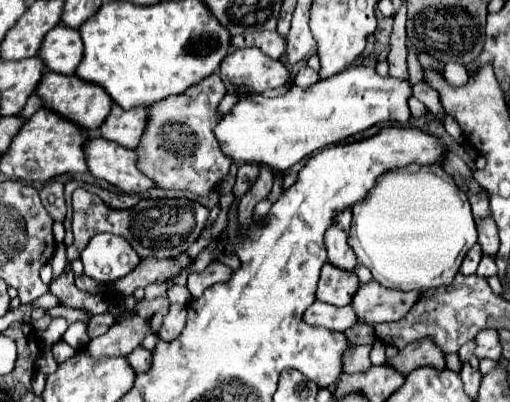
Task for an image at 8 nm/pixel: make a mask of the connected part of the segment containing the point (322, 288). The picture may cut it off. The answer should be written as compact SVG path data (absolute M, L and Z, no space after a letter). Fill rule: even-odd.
M325 262L317 284L317 300L335 306L347 306L351 304L359 286L361 282L355 270L343 270Z

